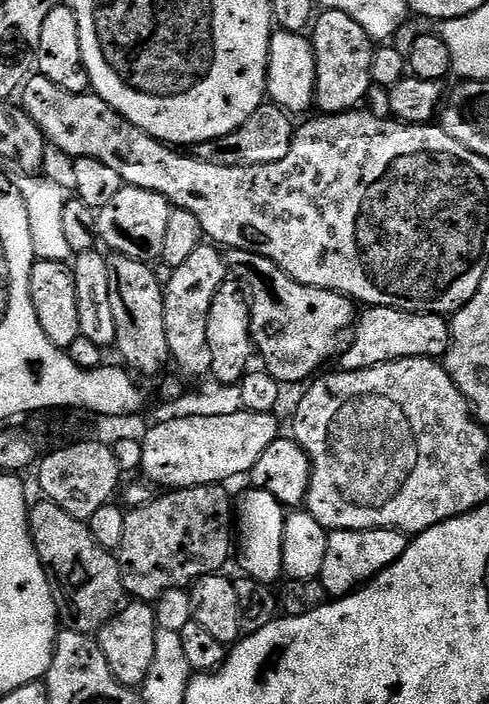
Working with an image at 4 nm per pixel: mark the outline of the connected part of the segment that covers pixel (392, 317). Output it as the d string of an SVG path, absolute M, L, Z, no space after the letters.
M365 307L359 313L354 327L351 329L350 337L352 341L348 344L348 349L344 353L341 351L339 367L345 372L350 370L362 370L370 366L385 364L391 360L401 360L402 358L443 358L448 352L450 342L450 324L443 315L434 312L403 312L397 308L373 308Z

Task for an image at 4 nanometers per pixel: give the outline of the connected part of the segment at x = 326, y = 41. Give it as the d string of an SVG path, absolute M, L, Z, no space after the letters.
M323 9L315 17L310 28L310 39L314 58L316 59L316 98L315 107L324 114L351 112L359 109L360 104L374 88L371 66L377 49L366 30L350 18L350 14L342 14L342 10Z

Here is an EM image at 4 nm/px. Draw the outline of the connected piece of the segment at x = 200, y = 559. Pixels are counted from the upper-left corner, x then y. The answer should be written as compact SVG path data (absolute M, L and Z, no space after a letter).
M207 484L197 488L178 488L175 490L165 491L164 496L157 495L146 506L133 508L125 511L126 526L122 530L122 542L118 549L118 559L120 561L120 573L124 583L124 591L129 597L135 598L140 602L155 602L160 595L171 588L187 589L204 576L215 576L221 571L220 568L228 560L228 555L234 552L234 500L228 497L227 487L218 484Z

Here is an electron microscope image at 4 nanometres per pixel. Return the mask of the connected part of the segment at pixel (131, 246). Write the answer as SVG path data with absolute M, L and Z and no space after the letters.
M120 188L111 202L106 202L106 206L96 212L97 241L105 244L109 253L145 262L155 261L162 254L162 241L166 238L166 225L170 222L172 209L162 194L141 188Z

